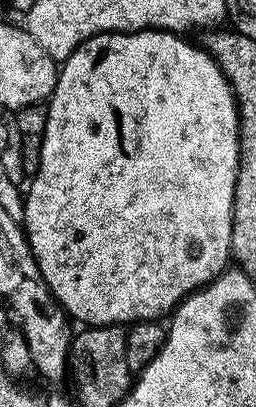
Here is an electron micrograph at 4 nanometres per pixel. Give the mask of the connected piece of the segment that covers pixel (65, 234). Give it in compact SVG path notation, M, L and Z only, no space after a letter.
M144 28L142 32L102 32L79 44L59 68L59 80L46 105L47 121L39 169L30 177L31 185L25 188L21 227L27 233L31 252L55 303L72 321L80 320L80 325L130 326L141 320L158 321L174 312L191 292L216 280L231 260L233 190L239 169L239 104L219 63L206 48L198 43L190 44L185 37L162 28Z

